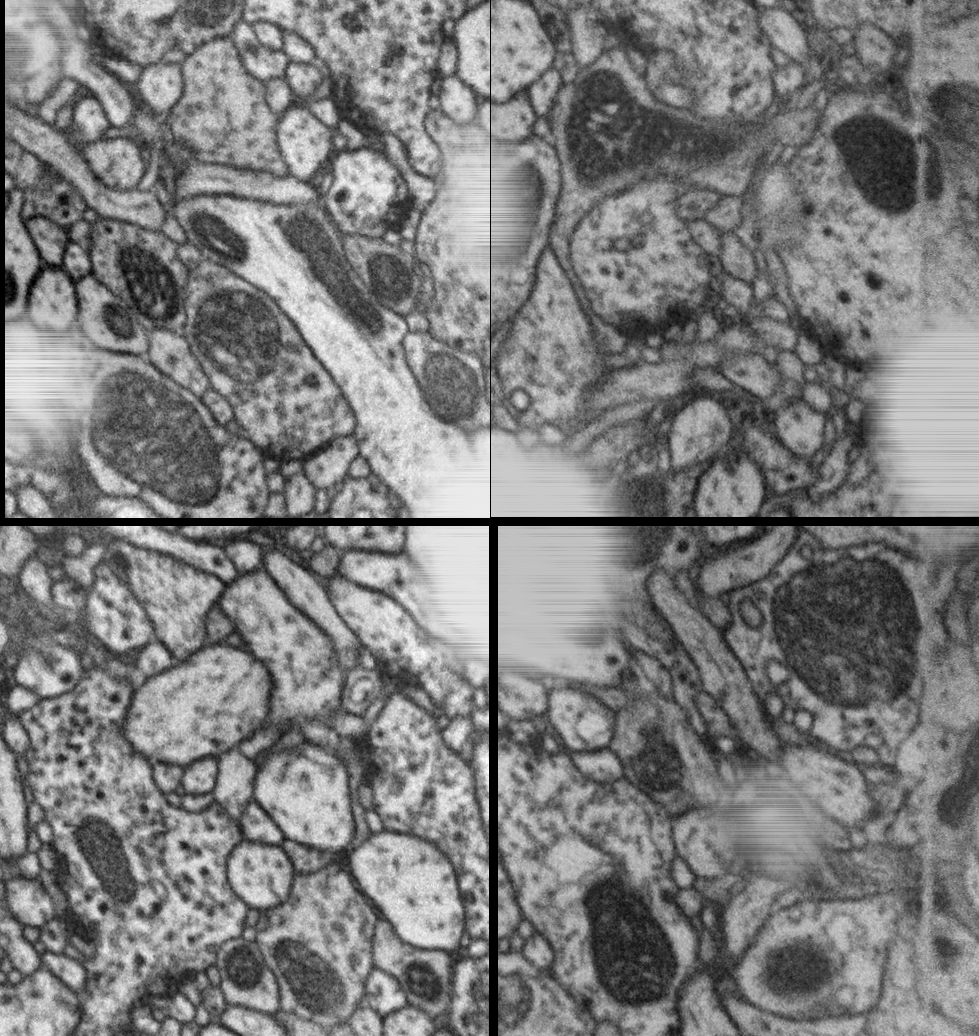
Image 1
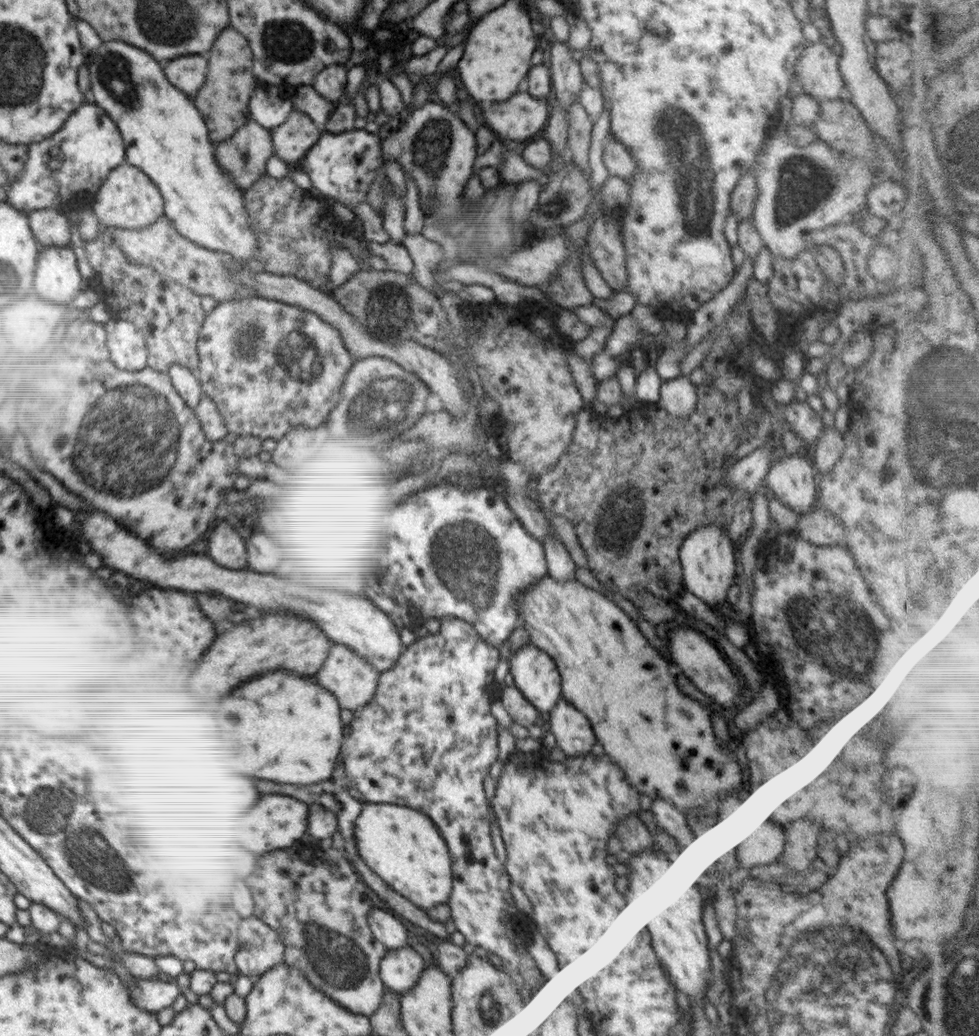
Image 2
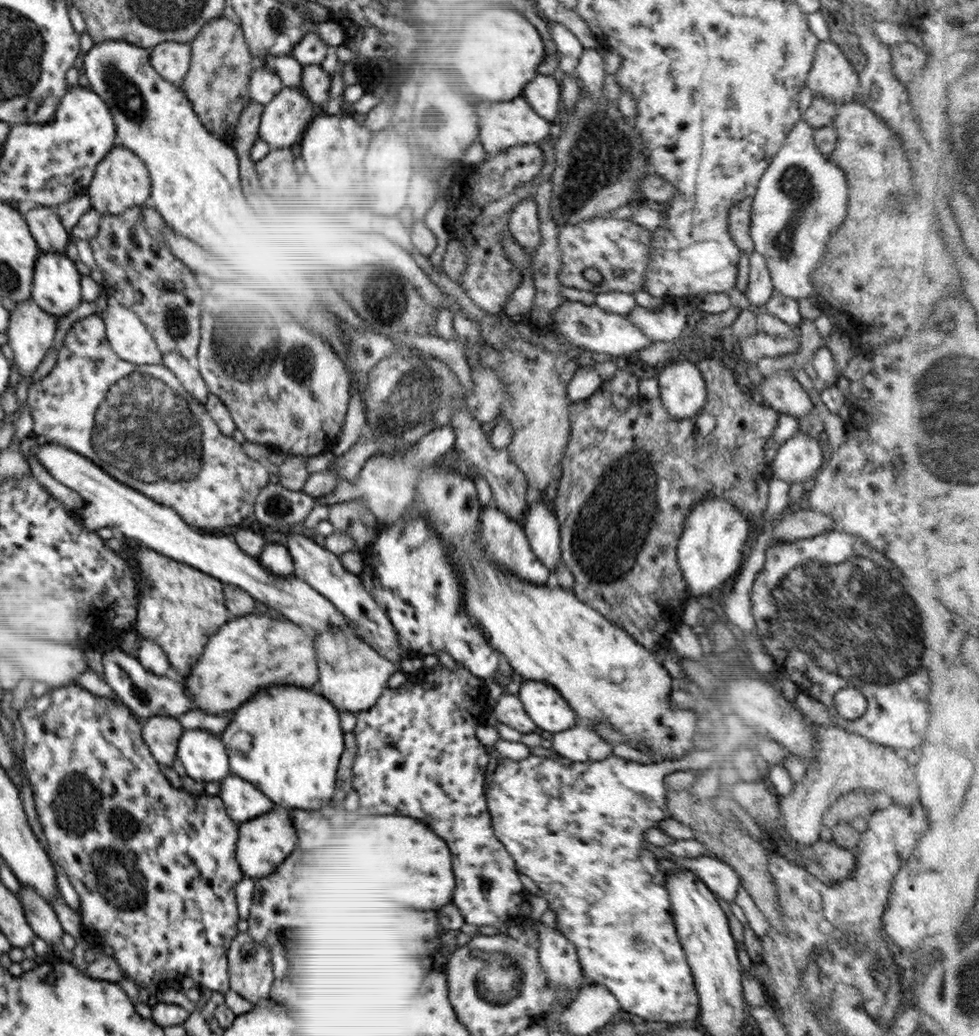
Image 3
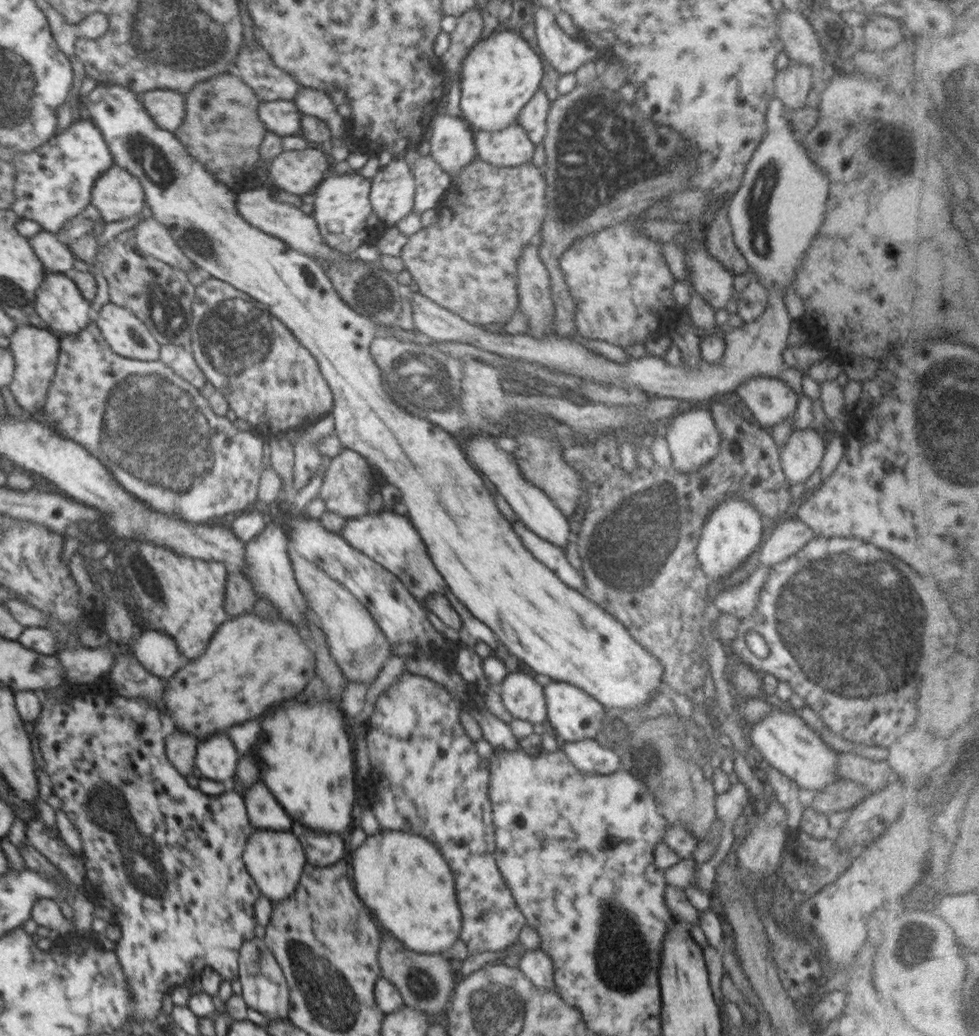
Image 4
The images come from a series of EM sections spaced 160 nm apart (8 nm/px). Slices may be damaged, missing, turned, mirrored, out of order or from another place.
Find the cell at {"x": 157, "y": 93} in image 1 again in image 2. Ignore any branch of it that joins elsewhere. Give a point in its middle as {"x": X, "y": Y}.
{"x": 189, "y": 74}

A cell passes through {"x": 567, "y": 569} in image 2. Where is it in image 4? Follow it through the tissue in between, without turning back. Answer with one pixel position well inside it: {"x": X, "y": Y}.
{"x": 536, "y": 510}

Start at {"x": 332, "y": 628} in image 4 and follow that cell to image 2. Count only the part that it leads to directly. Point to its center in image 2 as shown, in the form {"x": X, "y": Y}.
{"x": 351, "y": 678}

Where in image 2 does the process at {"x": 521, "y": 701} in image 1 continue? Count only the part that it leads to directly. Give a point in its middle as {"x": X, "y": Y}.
{"x": 519, "y": 710}

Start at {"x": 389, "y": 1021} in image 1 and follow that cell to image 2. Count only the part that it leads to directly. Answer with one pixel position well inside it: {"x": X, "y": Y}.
{"x": 400, "y": 970}

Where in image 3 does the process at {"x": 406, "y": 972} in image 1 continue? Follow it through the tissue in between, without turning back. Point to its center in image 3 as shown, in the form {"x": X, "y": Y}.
{"x": 418, "y": 930}

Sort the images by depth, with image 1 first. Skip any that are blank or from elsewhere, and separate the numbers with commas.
1, 4, 3, 2

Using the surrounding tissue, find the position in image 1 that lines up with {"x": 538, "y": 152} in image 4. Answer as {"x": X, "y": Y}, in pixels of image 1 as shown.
{"x": 547, "y": 132}

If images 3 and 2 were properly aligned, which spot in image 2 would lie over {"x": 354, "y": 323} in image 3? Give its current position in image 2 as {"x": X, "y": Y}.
{"x": 353, "y": 318}

